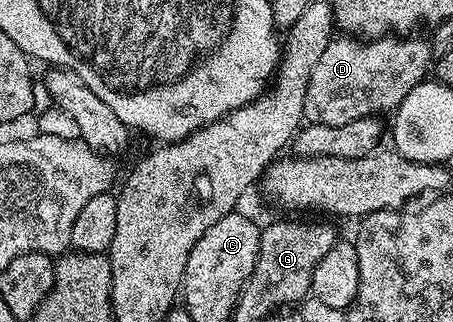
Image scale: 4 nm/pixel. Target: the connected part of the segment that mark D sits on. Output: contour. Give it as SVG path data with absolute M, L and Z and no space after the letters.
M357 37L331 39L320 61L316 61L312 77L308 77L308 89L304 93L305 122L348 125L348 121L360 121L369 115L381 116L381 111L397 111L404 97L427 78L426 70L432 67L429 42L425 38L410 38L414 37L383 37L369 41Z

